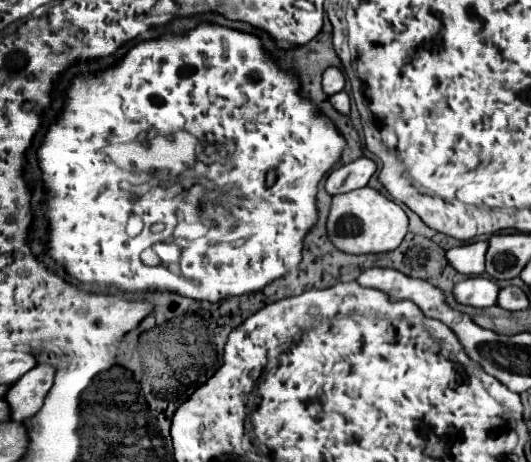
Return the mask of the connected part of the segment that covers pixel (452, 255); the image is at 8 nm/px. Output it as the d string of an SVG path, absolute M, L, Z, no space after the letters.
M487 240L469 242L469 244L447 250L447 260L457 272L461 272L465 276L479 276L485 272L487 248L489 248Z

